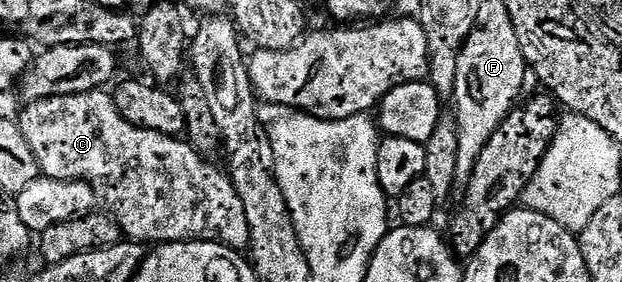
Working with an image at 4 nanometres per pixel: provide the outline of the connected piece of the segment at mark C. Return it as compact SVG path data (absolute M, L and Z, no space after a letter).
M96 89L83 95L63 95L62 97L52 97L51 99L39 99L28 102L24 106L19 124L23 131L23 139L31 147L35 159L39 163L42 174L56 181L85 181L93 188L93 194L97 200L100 212L106 213L114 223L121 228L122 234L128 240L138 243L168 243L171 241L220 241L222 245L229 246L230 249L245 251L249 248L249 227L247 225L247 211L243 209L243 199L239 199L239 191L235 191L233 180L228 172L217 165L212 165L209 161L204 161L187 142L181 141L180 136L160 133L159 131L147 131L127 123L123 115L115 107L112 96L108 92Z

